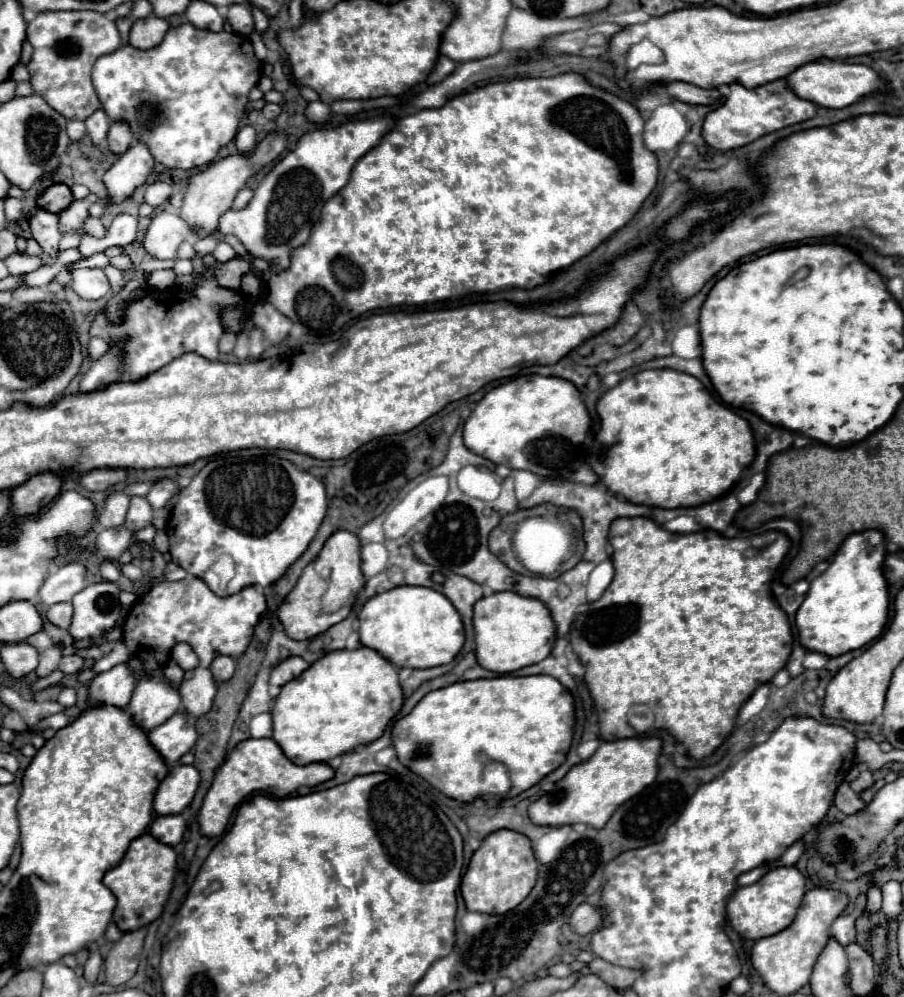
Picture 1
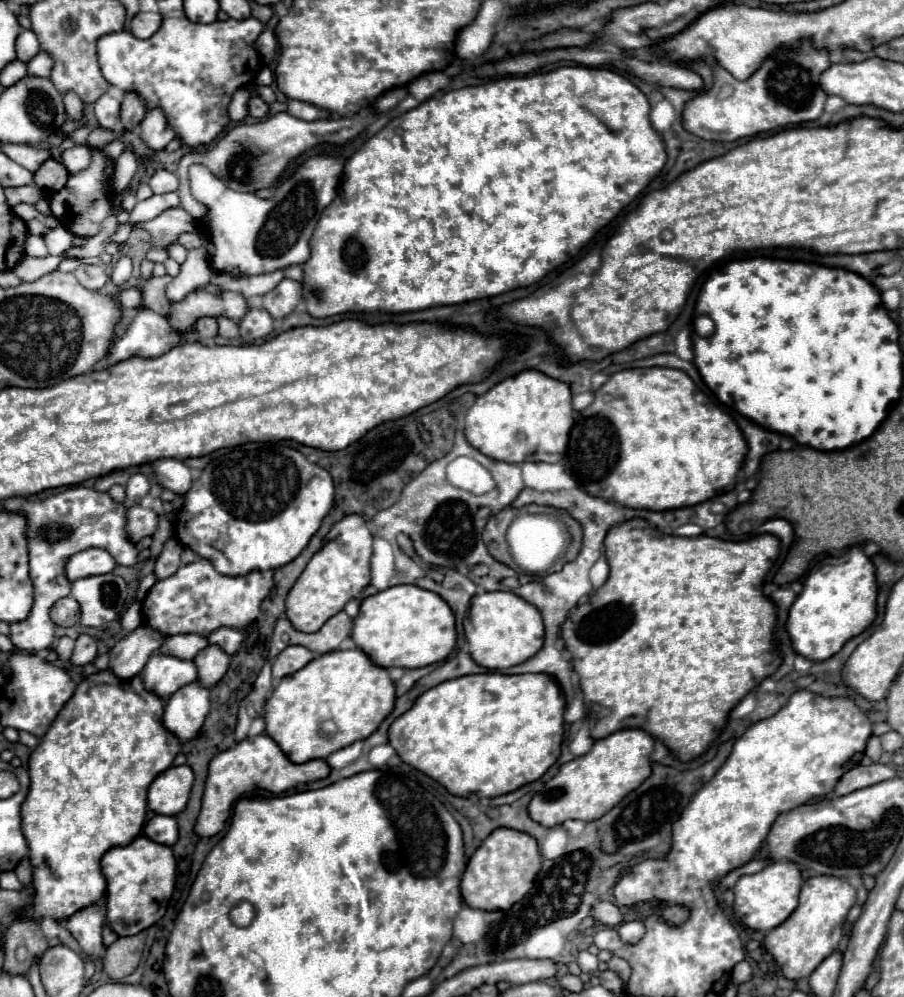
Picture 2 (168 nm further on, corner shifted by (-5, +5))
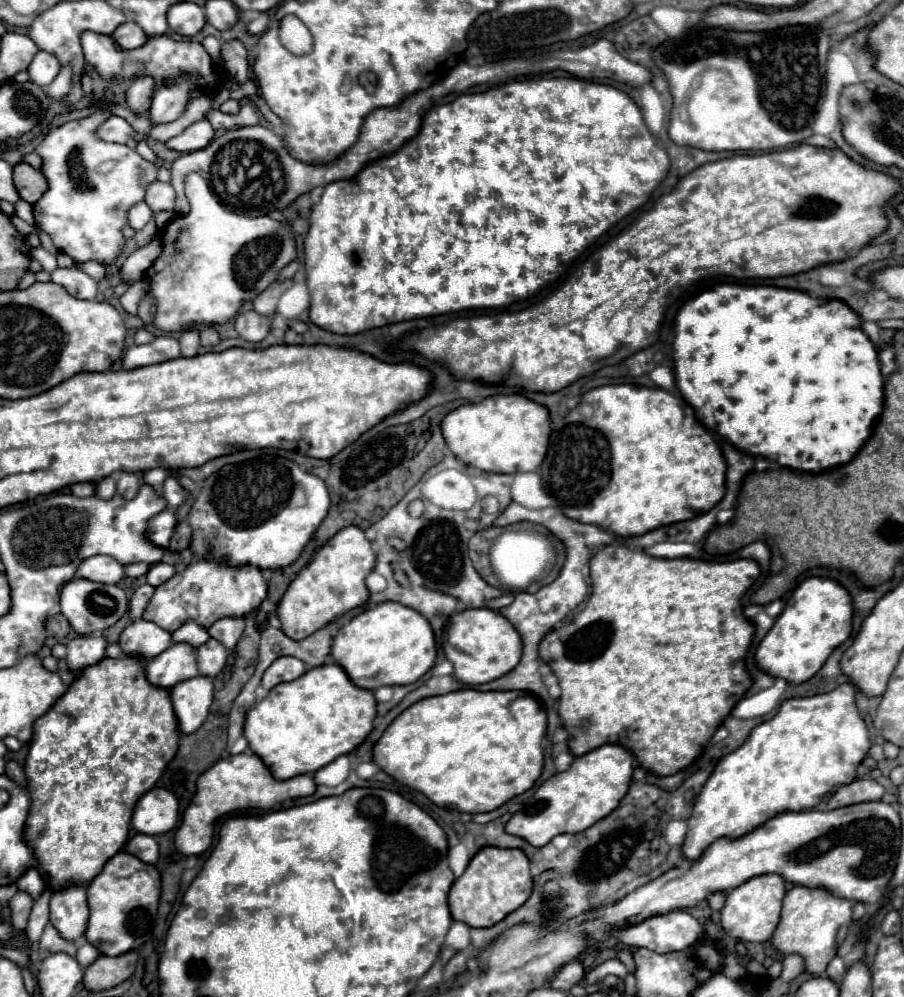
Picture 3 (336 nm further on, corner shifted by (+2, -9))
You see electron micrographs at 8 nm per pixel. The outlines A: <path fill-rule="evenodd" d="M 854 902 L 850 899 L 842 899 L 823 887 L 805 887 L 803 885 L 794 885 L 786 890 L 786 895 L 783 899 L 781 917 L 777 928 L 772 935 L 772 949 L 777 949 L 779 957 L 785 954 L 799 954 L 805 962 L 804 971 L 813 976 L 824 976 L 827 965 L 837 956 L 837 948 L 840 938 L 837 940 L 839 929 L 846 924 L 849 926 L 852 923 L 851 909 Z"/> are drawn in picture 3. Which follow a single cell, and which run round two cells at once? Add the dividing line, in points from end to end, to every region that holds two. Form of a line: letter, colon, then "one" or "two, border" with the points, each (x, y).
A: one

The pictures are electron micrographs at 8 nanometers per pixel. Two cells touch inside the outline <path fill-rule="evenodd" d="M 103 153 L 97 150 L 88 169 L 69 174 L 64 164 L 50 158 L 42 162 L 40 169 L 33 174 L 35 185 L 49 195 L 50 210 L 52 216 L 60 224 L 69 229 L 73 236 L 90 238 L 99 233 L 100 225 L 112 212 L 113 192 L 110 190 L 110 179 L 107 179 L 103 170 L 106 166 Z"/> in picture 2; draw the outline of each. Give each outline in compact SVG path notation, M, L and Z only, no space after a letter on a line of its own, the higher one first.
M97 150L88 169L70 174L68 182L64 189L58 193L49 195L50 210L52 216L56 218L60 224L69 229L73 236L90 238L99 233L100 225L112 212L113 192L110 190L110 179L107 179L103 170L106 166L106 160L103 153Z
M50 158L42 162L40 169L33 174L35 185L47 195L58 193L64 189L70 177L64 164L58 163L55 159Z

